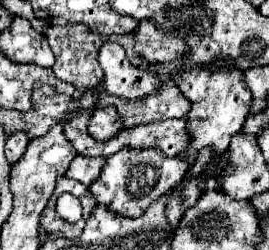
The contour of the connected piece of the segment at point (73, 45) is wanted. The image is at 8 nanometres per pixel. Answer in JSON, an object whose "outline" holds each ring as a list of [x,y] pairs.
{"outline":[[[75,23],[75,25],[65,25],[65,27],[51,25],[51,27],[47,27],[47,33],[45,33],[45,37],[49,39],[49,47],[55,53],[53,71],[55,71],[57,79],[75,85],[79,91],[99,85],[103,71],[97,61],[97,51],[105,41],[109,41],[107,35],[97,35],[95,31],[87,31],[87,29],[89,27],[85,27],[85,23]]]}

